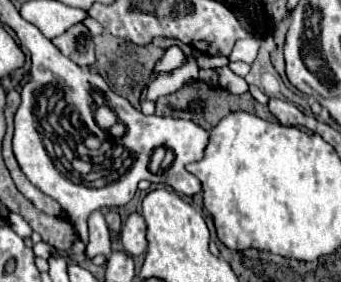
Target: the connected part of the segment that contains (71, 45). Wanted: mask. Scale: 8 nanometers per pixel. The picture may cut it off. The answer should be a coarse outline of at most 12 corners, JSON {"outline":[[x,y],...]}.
{"outline":[[77,23],[53,45],[81,67],[95,63],[93,37]]}

